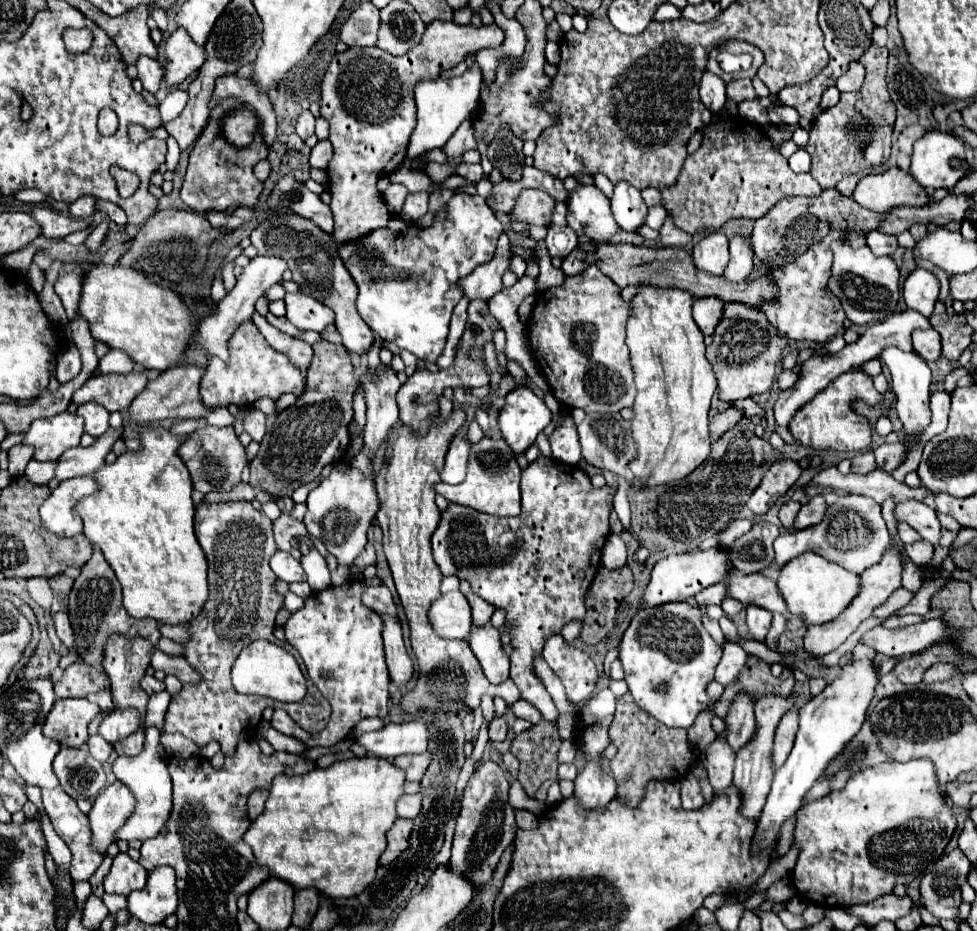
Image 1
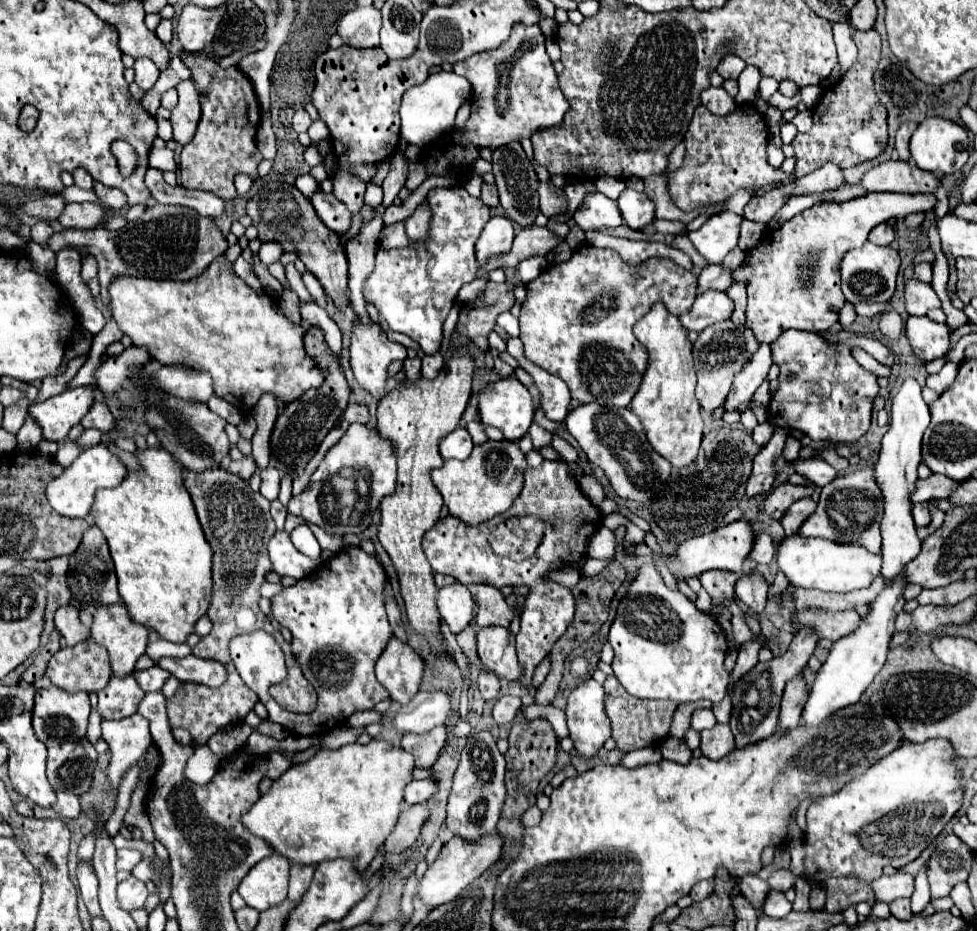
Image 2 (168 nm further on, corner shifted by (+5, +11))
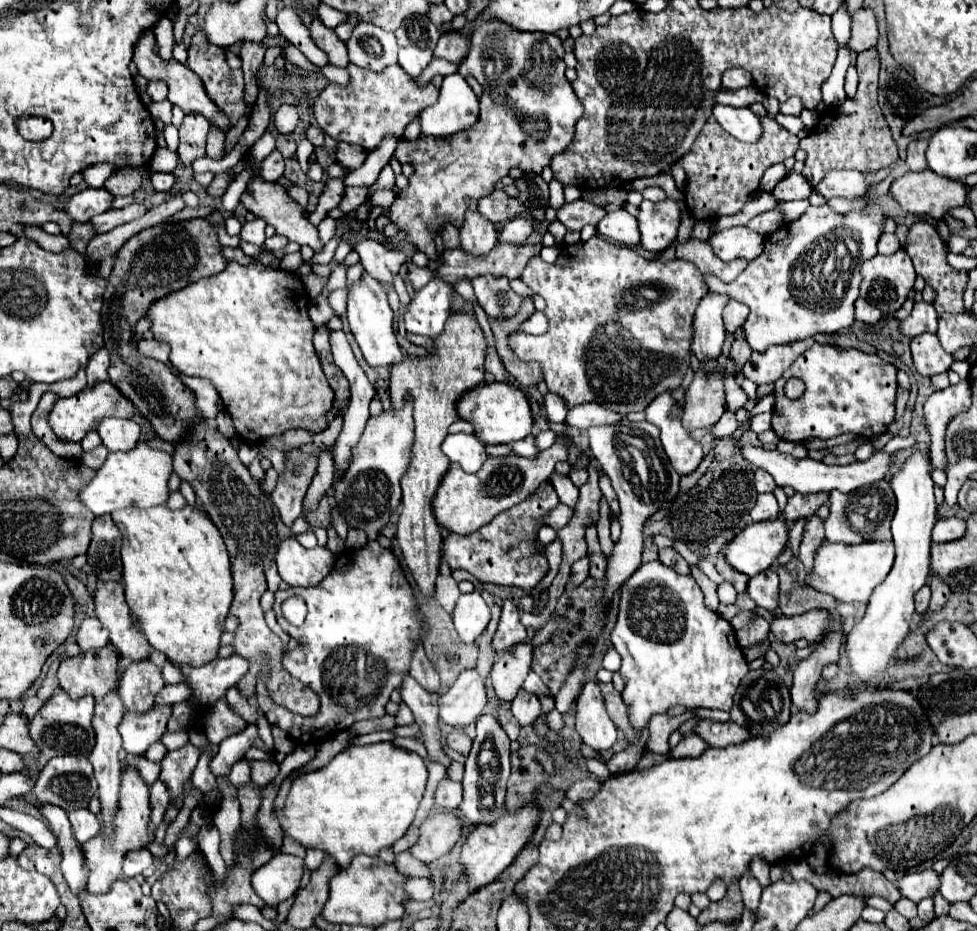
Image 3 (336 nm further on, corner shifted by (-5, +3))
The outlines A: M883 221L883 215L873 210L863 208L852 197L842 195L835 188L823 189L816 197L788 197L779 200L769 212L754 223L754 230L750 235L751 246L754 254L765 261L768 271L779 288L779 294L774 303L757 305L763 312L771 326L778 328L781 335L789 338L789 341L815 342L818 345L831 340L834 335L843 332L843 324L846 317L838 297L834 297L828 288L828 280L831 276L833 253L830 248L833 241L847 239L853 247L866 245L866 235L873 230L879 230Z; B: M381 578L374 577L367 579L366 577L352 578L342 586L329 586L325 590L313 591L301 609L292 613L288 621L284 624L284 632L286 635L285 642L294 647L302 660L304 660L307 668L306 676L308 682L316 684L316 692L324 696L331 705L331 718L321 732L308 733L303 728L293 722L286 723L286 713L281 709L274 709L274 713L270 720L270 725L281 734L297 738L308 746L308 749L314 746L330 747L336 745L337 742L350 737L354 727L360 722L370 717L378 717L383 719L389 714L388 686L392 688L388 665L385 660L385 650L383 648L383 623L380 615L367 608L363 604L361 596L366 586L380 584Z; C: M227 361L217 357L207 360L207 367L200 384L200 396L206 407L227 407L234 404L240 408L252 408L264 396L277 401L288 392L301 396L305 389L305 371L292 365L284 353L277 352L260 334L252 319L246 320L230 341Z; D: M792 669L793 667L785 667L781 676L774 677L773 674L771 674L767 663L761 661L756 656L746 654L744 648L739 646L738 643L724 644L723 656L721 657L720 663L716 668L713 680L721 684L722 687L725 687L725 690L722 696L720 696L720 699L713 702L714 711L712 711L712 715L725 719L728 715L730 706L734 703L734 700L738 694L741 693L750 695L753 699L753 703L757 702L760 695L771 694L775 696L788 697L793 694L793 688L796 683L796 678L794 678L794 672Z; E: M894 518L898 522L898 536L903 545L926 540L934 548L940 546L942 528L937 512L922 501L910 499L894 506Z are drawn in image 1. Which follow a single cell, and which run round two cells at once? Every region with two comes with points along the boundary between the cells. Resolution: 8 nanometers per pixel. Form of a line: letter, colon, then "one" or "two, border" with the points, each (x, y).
A: two, border (865, 235), (849, 230), (832, 230), (789, 263), (770, 272)
B: one
C: one
D: two, border (748, 655), (745, 664), (737, 676), (725, 687)
E: two, border (898, 522), (905, 521), (922, 538)

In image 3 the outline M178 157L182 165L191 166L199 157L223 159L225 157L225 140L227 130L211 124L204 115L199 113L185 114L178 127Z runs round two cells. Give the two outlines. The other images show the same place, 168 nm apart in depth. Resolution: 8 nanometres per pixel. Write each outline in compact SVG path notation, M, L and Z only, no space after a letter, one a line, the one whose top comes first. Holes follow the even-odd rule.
M199 113L185 114L178 127L179 148L178 157L182 165L191 166L199 157L206 156L206 137L211 123Z
M211 124L208 135L206 137L206 156L211 159L223 159L225 157L225 140L227 130L223 130L218 125Z

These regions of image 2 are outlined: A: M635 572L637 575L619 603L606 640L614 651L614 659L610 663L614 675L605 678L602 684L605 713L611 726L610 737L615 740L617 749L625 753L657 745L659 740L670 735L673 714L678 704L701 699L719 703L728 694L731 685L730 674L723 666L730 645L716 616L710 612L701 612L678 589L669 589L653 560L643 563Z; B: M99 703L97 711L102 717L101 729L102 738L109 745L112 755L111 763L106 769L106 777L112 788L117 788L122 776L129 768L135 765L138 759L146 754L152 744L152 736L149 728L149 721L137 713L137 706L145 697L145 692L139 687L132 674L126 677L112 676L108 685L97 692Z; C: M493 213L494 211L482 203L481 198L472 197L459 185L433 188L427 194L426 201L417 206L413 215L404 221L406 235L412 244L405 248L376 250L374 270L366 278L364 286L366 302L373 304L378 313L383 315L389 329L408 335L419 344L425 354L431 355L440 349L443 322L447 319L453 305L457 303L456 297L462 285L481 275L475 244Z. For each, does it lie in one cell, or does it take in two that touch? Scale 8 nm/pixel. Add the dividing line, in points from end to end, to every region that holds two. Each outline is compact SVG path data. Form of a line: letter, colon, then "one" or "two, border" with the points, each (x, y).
A: two, border (614, 675), (618, 682), (633, 696), (639, 698), (672, 699), (678, 703)
B: two, border (136, 712), (119, 719), (103, 719)
C: two, border (427, 200), (430, 210), (429, 236), (423, 241), (412, 242)

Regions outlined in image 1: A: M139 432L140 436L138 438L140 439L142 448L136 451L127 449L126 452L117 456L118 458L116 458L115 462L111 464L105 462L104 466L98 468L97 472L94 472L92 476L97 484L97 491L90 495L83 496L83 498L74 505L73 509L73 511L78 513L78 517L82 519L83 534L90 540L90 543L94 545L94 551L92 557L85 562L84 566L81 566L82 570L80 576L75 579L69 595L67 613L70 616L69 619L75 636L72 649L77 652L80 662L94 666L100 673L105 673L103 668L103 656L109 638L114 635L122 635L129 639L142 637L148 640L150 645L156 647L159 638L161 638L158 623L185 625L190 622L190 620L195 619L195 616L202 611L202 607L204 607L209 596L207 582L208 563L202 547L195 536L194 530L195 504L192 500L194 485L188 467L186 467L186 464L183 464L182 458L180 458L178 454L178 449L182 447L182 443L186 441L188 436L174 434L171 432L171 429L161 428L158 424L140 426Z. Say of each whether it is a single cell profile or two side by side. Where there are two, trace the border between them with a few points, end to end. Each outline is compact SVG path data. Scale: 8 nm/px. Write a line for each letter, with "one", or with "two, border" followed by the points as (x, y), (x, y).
A: two, border (94, 548), (101, 552), (119, 584), (123, 607), (134, 617), (149, 617), (157, 623)

